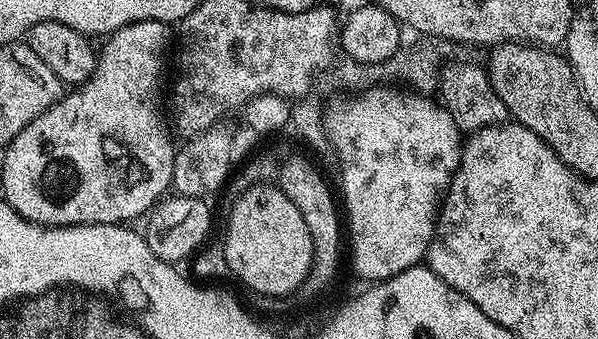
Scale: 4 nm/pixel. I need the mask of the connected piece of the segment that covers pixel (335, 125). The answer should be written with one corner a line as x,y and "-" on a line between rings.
379,85
375,87
370,87
364,91
359,91
350,101
344,101
342,103
334,103
330,108
326,107
324,111
324,130
326,133
326,138
328,140
329,146
333,148
335,147
338,150
338,159
342,162
342,195
340,191
340,199
344,204
344,223
348,228
348,259
350,255
350,263
354,266
354,271
359,275
362,279
370,279
366,281
381,281
384,279
391,279
392,277
396,277
396,273
404,273
404,269
408,269
409,267
417,267
419,264
425,260
426,250
430,248
430,242
434,239
434,228
438,222
438,213
440,210
440,204
446,194
447,191
450,190
450,183
454,180
454,174
458,171
458,166
460,165
460,161
462,160
462,149
464,146
464,135
463,132
459,131
458,126
456,125
456,121
452,121
452,117
448,114
445,107
442,106
441,102
432,101
433,98
427,97
425,94
415,93
410,89
403,89
398,85

